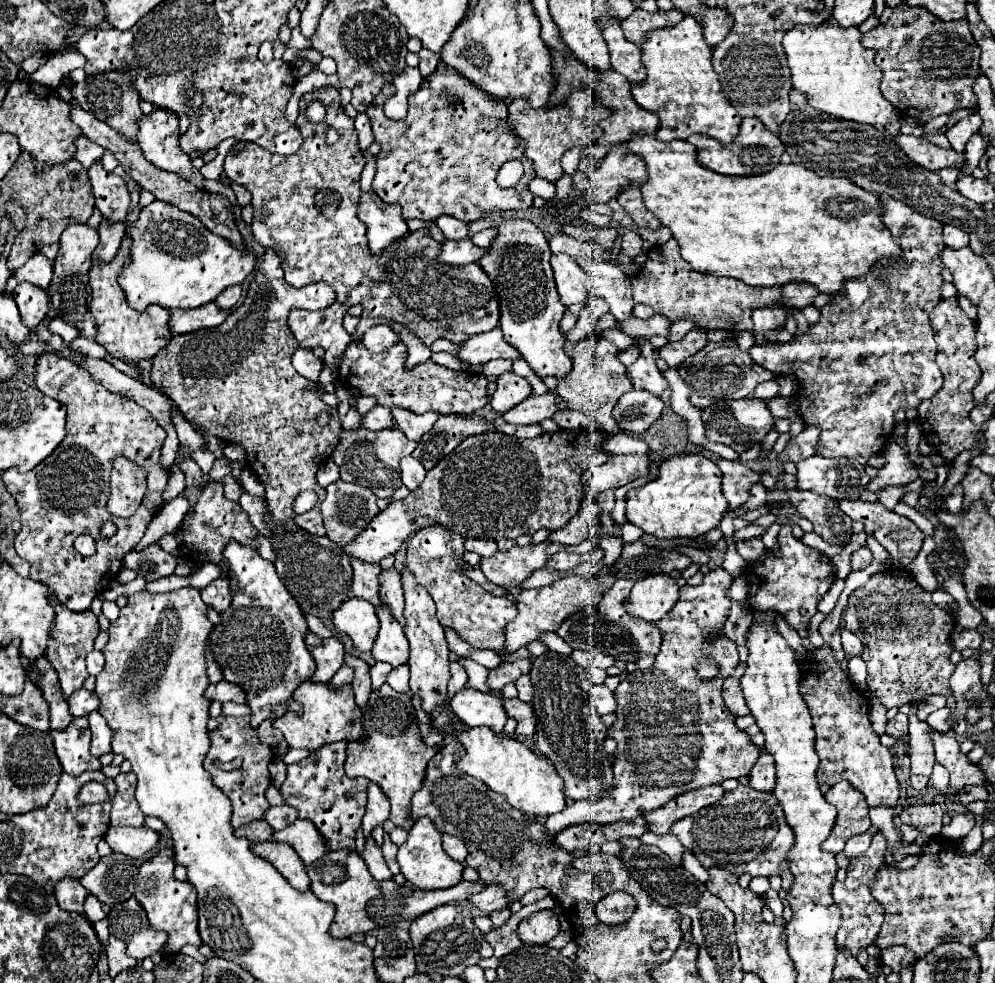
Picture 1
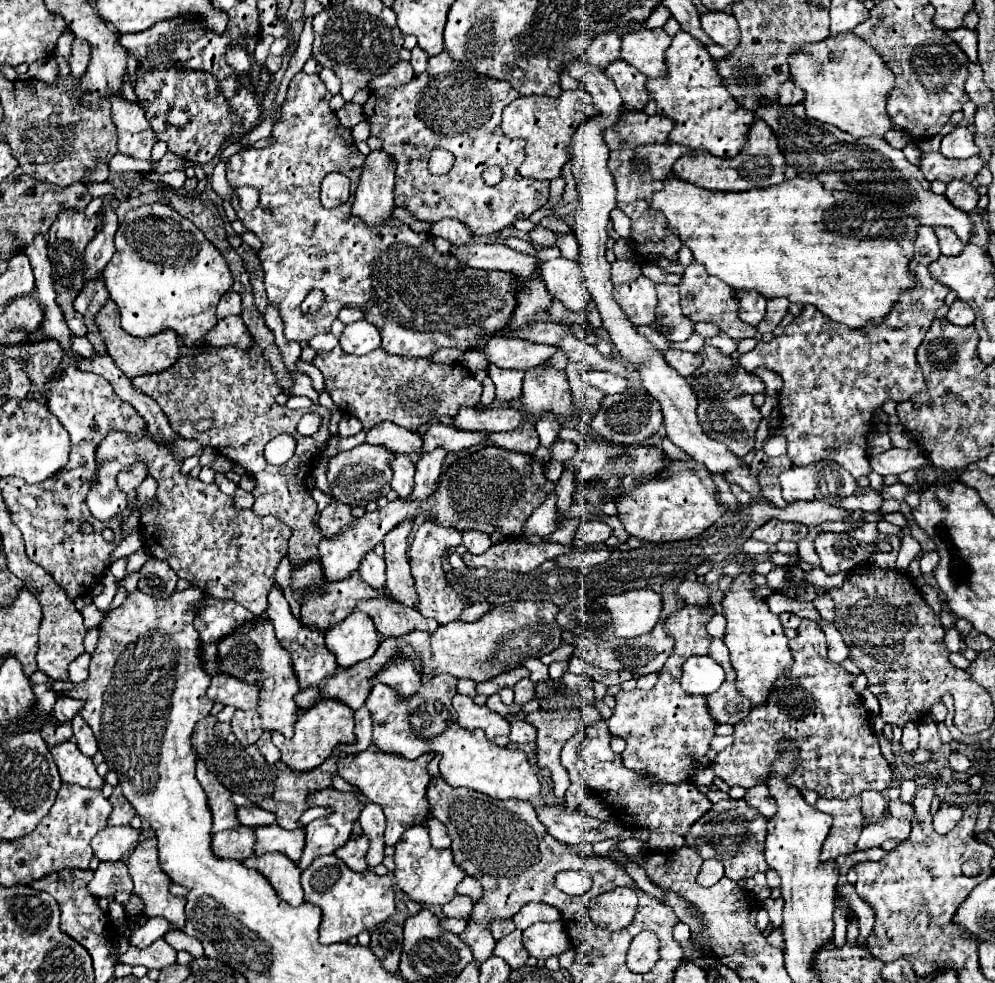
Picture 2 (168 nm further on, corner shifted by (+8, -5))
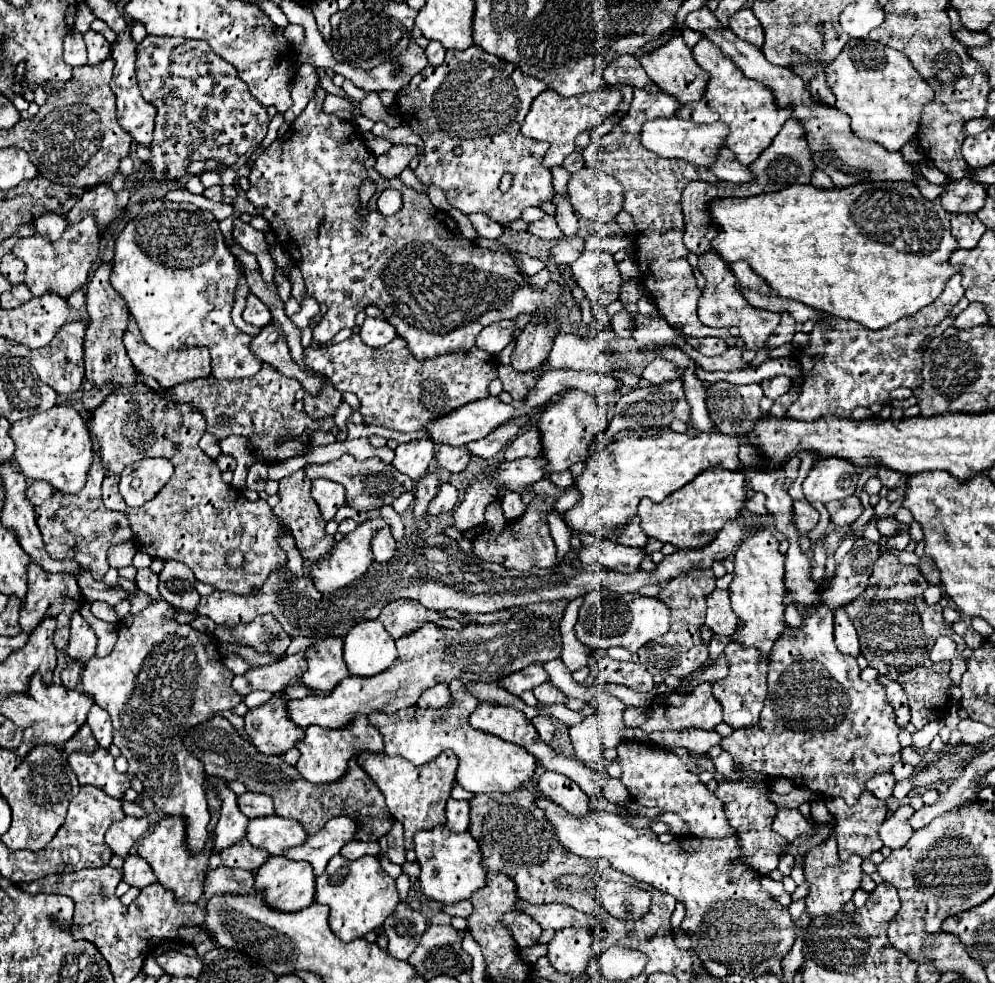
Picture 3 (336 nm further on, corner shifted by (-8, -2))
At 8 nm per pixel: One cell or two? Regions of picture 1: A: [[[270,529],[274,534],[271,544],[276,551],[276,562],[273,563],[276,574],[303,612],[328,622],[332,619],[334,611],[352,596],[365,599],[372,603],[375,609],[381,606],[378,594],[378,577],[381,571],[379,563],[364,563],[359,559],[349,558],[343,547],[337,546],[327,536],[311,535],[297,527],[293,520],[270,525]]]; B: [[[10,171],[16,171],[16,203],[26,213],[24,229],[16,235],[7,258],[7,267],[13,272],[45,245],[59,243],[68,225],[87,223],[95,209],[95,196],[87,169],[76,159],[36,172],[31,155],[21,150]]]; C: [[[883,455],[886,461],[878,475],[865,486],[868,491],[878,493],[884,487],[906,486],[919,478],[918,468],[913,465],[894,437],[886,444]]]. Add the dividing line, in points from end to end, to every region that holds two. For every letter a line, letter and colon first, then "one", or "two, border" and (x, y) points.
A: two, border (353, 559), (351, 561), (352, 581), (350, 589), (352, 595)
B: one
C: one

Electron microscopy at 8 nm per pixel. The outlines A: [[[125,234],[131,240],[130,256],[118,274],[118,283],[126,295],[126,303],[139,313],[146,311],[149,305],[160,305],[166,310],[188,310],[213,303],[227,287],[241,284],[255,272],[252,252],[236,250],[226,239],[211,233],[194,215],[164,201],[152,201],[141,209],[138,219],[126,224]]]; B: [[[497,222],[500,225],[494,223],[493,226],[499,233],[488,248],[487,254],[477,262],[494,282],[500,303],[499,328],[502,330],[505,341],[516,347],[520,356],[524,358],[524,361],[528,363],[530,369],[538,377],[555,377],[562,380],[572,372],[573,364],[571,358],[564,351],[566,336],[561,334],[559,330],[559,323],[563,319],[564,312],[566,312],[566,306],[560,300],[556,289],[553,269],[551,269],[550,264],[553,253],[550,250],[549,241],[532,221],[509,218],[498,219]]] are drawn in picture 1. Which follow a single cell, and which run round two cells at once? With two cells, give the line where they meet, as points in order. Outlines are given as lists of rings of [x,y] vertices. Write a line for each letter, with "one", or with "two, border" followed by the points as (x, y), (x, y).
A: one
B: one

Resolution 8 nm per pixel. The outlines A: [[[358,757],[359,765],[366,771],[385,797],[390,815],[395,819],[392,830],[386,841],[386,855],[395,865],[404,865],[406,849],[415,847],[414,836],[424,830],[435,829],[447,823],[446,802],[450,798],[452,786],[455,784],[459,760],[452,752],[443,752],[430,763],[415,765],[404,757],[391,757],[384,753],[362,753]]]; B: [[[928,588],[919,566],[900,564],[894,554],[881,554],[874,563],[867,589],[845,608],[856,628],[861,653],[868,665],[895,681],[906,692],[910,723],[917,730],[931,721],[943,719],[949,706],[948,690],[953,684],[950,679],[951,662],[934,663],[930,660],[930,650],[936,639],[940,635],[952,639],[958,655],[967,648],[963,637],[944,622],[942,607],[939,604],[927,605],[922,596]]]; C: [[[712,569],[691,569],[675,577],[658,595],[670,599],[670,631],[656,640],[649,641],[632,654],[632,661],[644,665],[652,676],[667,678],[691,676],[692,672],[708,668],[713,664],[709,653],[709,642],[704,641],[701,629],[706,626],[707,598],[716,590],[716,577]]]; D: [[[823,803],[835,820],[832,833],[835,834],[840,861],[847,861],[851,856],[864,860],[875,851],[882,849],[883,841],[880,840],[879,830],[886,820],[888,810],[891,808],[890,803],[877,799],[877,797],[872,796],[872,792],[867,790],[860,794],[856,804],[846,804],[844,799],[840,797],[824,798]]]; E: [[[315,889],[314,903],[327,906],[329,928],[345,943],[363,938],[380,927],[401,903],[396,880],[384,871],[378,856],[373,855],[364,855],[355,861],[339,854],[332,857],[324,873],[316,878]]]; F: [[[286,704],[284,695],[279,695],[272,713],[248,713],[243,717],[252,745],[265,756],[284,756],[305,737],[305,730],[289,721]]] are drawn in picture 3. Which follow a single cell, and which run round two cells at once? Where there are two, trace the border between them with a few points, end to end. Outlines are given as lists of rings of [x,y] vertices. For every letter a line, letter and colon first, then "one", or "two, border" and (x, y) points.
A: two, border (395, 820), (402, 826), (403, 843)
B: one
C: one
D: one
E: one
F: one

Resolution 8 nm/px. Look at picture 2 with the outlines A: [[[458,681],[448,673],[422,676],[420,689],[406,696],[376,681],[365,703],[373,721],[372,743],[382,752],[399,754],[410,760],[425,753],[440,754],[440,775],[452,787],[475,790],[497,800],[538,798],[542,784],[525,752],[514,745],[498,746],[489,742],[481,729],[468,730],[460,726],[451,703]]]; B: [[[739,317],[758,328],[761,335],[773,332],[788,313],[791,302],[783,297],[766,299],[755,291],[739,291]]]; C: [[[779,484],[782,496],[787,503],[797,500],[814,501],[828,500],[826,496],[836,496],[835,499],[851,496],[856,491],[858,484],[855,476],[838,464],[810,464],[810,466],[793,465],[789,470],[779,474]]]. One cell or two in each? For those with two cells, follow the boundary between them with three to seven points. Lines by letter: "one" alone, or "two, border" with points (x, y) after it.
A: one
B: two, border (767, 299), (766, 310), (757, 326)
C: one

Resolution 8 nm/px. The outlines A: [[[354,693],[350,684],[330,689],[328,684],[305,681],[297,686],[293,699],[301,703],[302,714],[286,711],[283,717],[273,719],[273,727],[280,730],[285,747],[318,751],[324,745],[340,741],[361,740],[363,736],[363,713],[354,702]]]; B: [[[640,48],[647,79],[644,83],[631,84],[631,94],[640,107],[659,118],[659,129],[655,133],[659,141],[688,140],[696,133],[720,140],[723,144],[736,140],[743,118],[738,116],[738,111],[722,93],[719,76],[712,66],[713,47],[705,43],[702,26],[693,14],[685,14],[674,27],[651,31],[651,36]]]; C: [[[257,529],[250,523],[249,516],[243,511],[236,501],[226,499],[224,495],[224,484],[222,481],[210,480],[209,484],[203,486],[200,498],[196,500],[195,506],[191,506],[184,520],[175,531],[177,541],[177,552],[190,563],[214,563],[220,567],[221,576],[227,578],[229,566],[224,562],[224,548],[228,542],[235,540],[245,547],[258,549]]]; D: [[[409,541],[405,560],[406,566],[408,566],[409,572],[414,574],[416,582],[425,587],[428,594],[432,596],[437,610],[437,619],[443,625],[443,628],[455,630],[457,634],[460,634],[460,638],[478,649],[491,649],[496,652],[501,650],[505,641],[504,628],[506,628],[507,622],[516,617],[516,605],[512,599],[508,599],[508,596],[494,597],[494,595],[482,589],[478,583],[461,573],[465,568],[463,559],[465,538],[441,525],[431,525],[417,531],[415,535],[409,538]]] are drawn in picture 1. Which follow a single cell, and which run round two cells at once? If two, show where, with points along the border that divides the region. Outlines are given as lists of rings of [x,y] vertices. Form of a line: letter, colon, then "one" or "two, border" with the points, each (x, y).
A: one
B: one
C: one
D: one

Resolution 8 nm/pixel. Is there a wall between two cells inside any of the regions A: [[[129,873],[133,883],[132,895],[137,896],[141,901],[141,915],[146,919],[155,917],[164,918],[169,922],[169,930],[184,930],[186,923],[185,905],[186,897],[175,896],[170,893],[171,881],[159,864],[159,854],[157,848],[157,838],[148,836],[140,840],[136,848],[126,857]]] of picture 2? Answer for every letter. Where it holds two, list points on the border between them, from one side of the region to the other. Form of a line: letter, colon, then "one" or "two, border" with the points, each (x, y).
A: one

